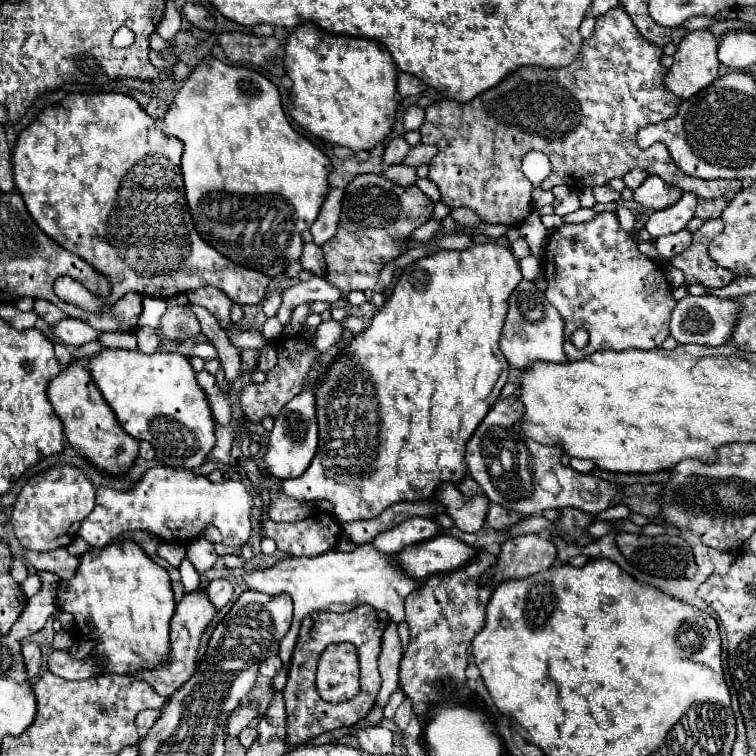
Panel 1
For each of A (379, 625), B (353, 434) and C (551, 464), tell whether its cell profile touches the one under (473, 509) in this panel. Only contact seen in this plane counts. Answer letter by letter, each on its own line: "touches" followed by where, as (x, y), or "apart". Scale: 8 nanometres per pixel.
A: apart
B: touches (444, 483)
C: touches (485, 496)

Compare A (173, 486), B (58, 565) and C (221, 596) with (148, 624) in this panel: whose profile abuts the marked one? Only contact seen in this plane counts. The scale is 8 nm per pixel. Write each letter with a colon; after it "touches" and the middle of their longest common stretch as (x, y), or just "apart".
A: touches (104, 546)
B: touches (75, 573)
C: apart

